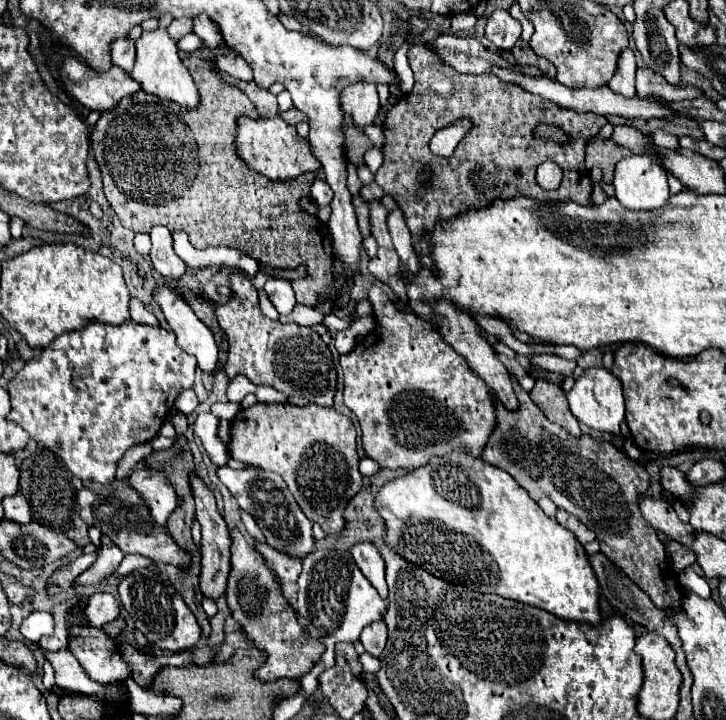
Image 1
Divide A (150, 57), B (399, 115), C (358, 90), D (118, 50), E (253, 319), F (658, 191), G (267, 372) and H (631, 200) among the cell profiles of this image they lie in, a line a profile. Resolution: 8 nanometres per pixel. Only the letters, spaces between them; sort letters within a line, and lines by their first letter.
A
B
C
D
E G
F H

